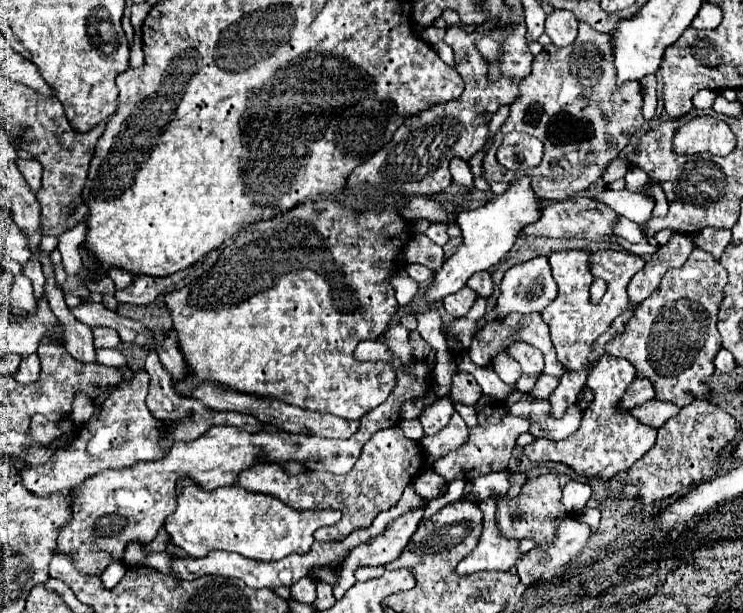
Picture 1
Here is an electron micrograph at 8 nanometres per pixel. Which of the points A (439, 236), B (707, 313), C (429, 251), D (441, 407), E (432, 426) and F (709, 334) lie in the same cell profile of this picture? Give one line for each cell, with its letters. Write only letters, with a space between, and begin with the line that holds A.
A
B F
C
D E

